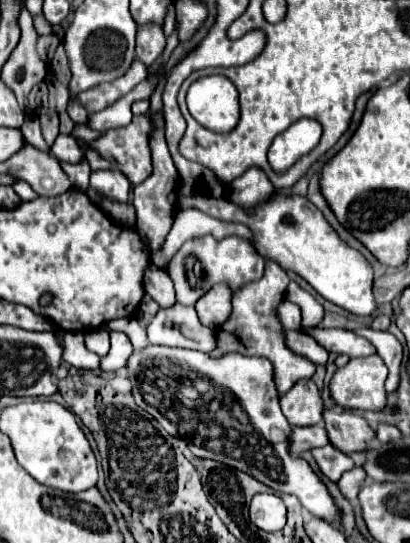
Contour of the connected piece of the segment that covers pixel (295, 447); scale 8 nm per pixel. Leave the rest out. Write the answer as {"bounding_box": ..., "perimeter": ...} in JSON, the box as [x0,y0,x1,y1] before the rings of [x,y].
{"bounding_box":[291,422,329,456],"perimeter":[[[319,422],[315,426],[305,426],[305,428],[293,428],[293,436],[291,436],[291,454],[299,456],[305,450],[313,450],[319,446],[327,446],[329,444],[329,436],[325,430],[325,424]]]}

